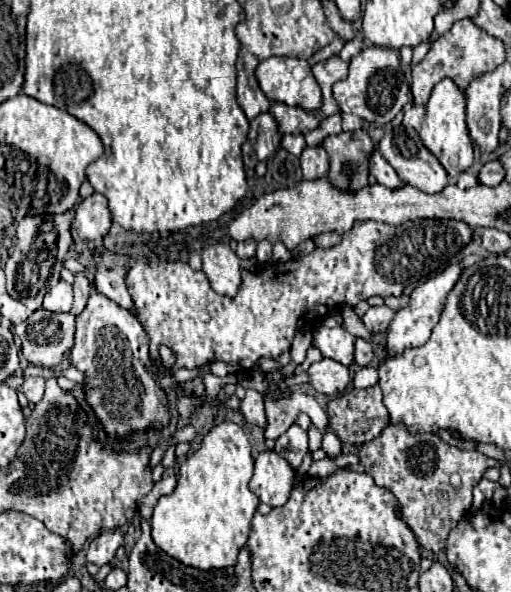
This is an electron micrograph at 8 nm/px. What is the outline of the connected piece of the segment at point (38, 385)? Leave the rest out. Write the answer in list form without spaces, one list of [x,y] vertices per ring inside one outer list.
[[[27,377],[23,383],[23,393],[31,403],[39,403],[43,397],[45,379],[43,377]]]

